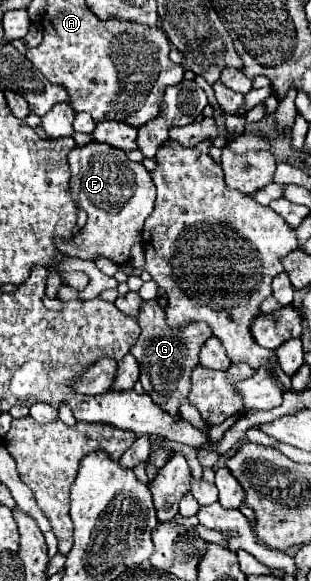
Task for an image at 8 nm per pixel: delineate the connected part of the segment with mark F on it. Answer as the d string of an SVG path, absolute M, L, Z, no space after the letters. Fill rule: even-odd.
M97 141L71 149L69 167L73 201L79 209L87 211L89 219L81 233L71 239L58 237L55 246L61 253L77 259L95 261L97 257L107 257L115 265L127 263L131 247L141 243L143 223L155 205L155 185L149 171L141 163L129 161L123 151Z

